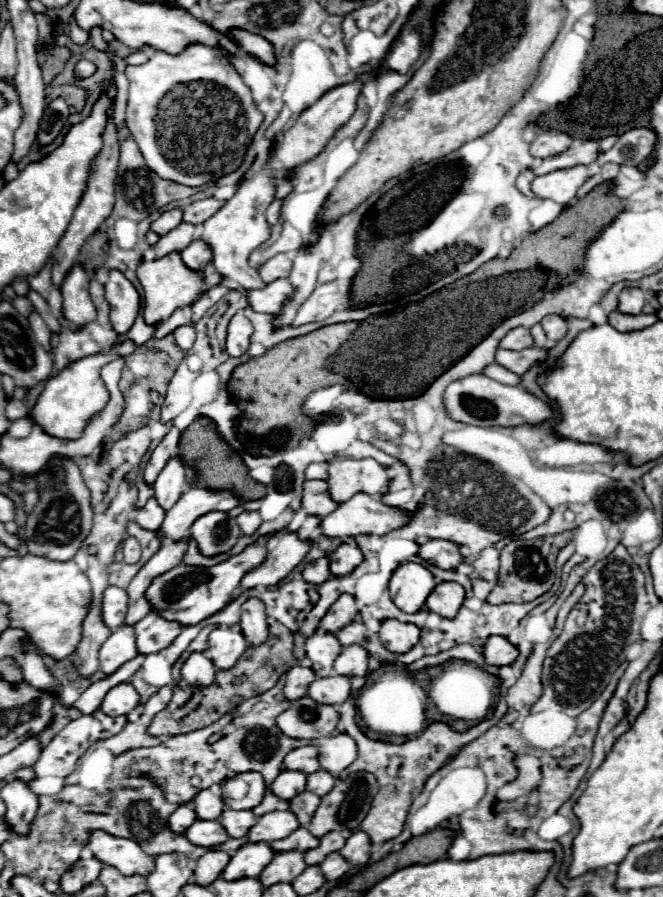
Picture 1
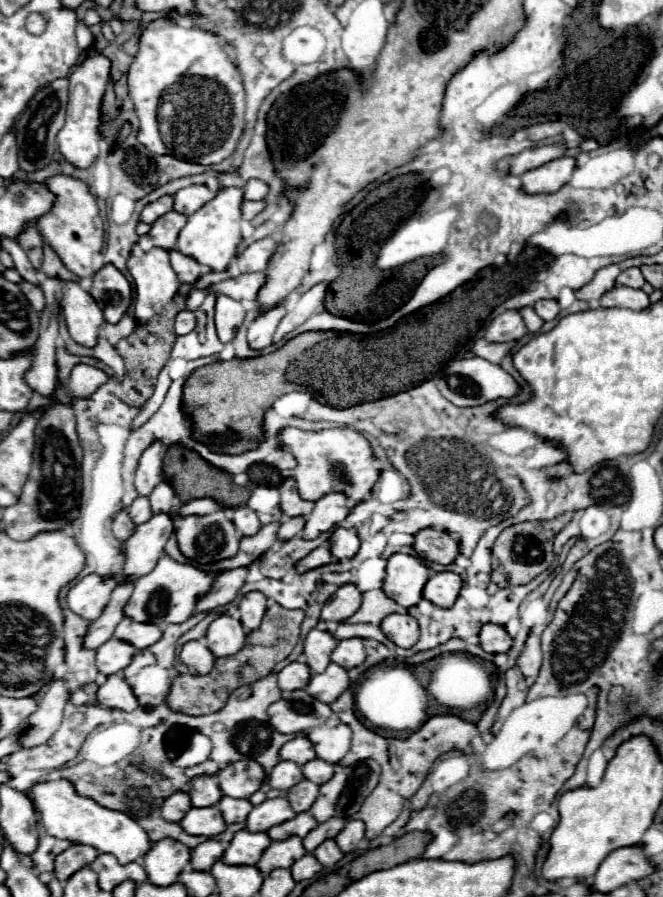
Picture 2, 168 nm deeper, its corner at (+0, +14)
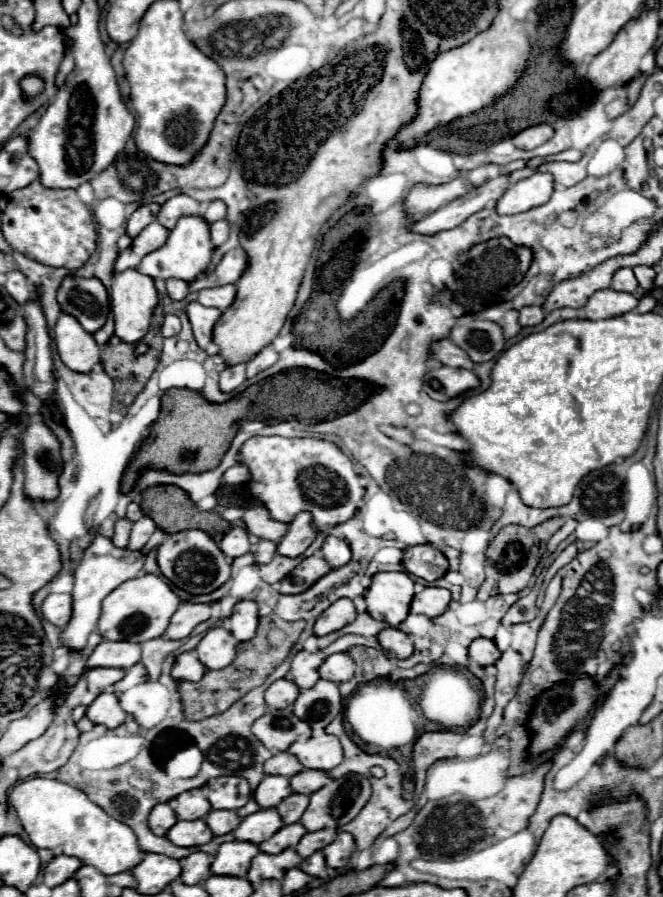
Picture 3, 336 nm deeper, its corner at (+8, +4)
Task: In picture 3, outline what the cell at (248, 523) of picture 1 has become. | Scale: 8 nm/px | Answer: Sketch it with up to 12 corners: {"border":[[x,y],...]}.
{"border":[[232,526],[220,540],[226,556],[238,558],[250,552],[246,528]]}

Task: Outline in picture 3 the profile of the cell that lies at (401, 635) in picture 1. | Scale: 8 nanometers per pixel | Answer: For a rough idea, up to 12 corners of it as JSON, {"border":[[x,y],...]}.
{"border":[[384,628],[380,646],[394,658],[410,658],[414,644],[400,628]]}

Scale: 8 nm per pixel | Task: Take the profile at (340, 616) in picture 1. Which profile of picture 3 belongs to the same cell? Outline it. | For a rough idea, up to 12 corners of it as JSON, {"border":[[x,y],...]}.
{"border":[[350,598],[336,600],[314,624],[316,636],[326,636],[354,622]]}

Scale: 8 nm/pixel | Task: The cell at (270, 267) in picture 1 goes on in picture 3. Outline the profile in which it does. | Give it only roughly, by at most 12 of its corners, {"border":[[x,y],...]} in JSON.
{"border":[[234,248],[220,260],[220,284],[236,284],[248,268],[248,256]]}

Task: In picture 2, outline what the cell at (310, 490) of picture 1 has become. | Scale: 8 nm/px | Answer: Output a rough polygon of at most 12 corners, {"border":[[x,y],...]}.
{"border":[[292,478],[280,484],[280,510],[286,516],[308,516],[314,502],[296,494]]}

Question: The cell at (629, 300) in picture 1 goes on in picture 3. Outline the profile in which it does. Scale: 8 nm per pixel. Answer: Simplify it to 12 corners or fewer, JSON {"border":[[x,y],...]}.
{"border":[[620,268],[612,278],[612,290],[634,292],[638,280],[632,268]]}

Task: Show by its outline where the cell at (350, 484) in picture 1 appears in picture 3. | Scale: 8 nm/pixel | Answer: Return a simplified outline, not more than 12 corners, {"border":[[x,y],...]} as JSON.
{"border":[[254,436],[238,460],[272,518],[350,520],[364,496],[330,440]]}

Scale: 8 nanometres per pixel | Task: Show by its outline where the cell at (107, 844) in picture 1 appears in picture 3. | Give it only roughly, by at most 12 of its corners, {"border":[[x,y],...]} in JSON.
{"border":[[14,786],[8,802],[36,848],[102,874],[144,858],[136,834],[74,786]]}

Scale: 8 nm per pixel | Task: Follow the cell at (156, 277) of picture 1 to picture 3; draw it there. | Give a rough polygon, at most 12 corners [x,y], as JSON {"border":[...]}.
{"border":[[136,268],[114,274],[116,336],[142,340],[158,292]]}

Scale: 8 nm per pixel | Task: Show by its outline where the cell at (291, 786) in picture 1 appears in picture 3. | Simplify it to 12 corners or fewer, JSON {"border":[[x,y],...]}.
{"border":[[264,776],[254,792],[260,808],[274,808],[290,794],[286,776]]}

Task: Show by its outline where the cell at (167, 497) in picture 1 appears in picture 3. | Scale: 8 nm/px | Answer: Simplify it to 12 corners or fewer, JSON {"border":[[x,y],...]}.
{"border":[[142,516],[134,522],[128,548],[142,548],[156,524]]}

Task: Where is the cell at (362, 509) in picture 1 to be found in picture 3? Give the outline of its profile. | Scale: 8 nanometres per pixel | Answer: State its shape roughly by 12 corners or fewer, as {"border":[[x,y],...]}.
{"border":[[300,512],[278,542],[278,554],[296,558],[318,536],[312,514]]}

